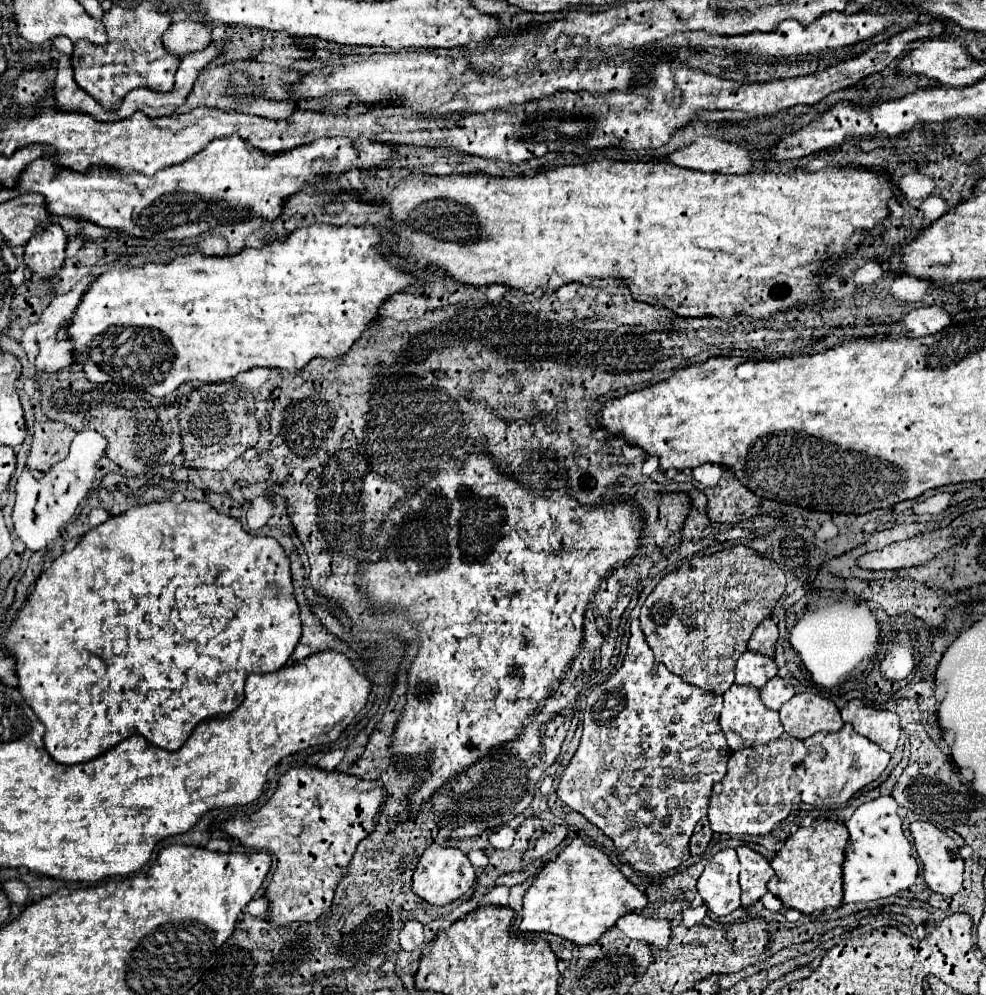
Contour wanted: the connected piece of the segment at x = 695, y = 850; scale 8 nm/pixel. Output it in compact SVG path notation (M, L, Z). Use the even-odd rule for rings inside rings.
M702 818L696 828L694 828L694 834L690 838L690 854L704 854L708 842L712 838L712 830L708 826L708 820Z

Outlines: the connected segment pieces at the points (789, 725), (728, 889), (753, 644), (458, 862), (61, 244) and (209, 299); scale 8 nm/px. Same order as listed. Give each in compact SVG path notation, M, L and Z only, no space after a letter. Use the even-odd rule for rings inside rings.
M796 694L780 708L780 720L784 730L798 740L816 732L836 732L844 726L834 702L818 694Z
M726 848L712 856L702 876L698 878L698 892L704 898L710 912L716 916L728 916L740 908L740 862L736 850Z
M766 618L766 620L754 630L754 634L752 634L750 642L748 642L748 650L772 658L772 656L774 656L776 640L778 640L778 628L776 628L776 624L774 624L770 618Z
M432 844L428 850L424 850L424 854L422 854L422 858L414 870L412 888L422 900L436 904L436 906L442 906L442 904L450 904L452 900L464 896L472 888L474 880L476 880L474 866L462 850Z
M48 224L48 228L36 232L24 246L24 262L40 278L52 278L64 262L66 234L60 224Z
M314 224L308 228L298 228L294 230L284 242L276 240L272 244L266 244L264 248L244 248L242 252L234 256L202 256L202 254L190 254L190 256L178 256L170 260L168 264L144 264L144 266L114 266L108 272L100 274L86 294L82 296L74 318L68 326L68 340L74 342L74 356L78 354L78 368L86 374L90 382L96 384L120 384L120 386L132 386L144 392L150 392L152 396L168 396L172 394L180 384L184 382L218 382L218 380L228 380L238 376L240 372L252 370L256 366L266 366L266 368L286 368L286 370L296 370L304 368L312 358L322 356L322 358L336 358L344 352L350 350L350 346L360 338L360 334L366 330L366 326L378 316L378 308L382 302L396 294L402 292L406 286L414 284L414 278L400 268L392 266L382 252L378 250L380 234L372 224L366 226L330 226L330 224Z

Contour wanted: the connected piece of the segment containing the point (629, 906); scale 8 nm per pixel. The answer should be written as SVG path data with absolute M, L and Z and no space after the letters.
M574 838L556 860L546 862L524 894L520 932L550 932L578 946L596 942L616 920L628 912L642 910L648 904L646 896L632 886L608 856Z

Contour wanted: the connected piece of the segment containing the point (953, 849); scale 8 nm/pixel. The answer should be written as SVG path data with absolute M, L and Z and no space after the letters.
M912 822L910 834L914 838L916 852L922 860L922 866L924 866L926 884L942 896L952 896L952 894L960 892L962 890L962 876L964 876L964 860L960 858L960 848L956 846L956 842L930 822Z

